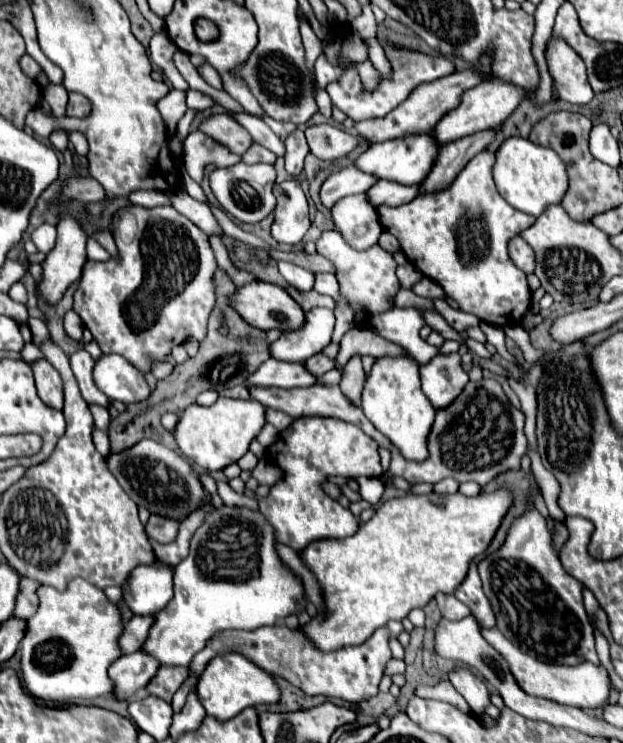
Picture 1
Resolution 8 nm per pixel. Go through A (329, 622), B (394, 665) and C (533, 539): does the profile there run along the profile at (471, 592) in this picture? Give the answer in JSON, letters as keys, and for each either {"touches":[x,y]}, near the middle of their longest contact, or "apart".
{"A":{"touches":[465,576]},"B":"apart","C":{"touches":[485,594]}}

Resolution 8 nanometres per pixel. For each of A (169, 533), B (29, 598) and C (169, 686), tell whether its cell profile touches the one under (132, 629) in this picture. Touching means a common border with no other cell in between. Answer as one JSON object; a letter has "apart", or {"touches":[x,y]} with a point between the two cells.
{"A":"apart","B":"apart","C":"apart"}

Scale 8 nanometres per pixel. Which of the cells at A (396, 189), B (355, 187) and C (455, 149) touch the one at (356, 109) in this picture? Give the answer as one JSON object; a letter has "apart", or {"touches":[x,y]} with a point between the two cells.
{"A":"apart","B":"apart","C":"apart"}

